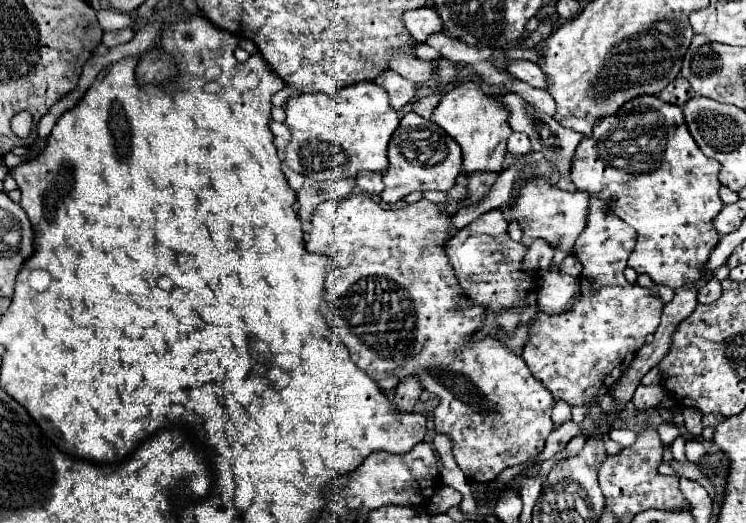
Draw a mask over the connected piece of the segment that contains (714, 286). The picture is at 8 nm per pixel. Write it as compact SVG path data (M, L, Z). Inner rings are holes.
M710 279L700 291L698 291L698 303L714 303L722 293L722 285L718 279Z

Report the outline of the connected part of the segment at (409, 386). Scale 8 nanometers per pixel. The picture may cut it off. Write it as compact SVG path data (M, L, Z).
M408 375L406 379L402 379L396 387L396 393L394 393L394 405L400 409L400 411L412 411L414 409L414 403L418 401L422 393L422 385L420 385L420 379L416 375Z

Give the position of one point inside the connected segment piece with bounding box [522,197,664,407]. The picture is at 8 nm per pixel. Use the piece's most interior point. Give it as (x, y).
(578, 355)

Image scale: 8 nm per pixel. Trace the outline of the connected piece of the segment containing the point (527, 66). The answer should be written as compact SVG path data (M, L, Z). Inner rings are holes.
M512 61L506 67L516 79L522 79L526 83L530 83L532 87L538 87L542 91L546 91L546 75L542 73L542 69L532 63L532 61Z

